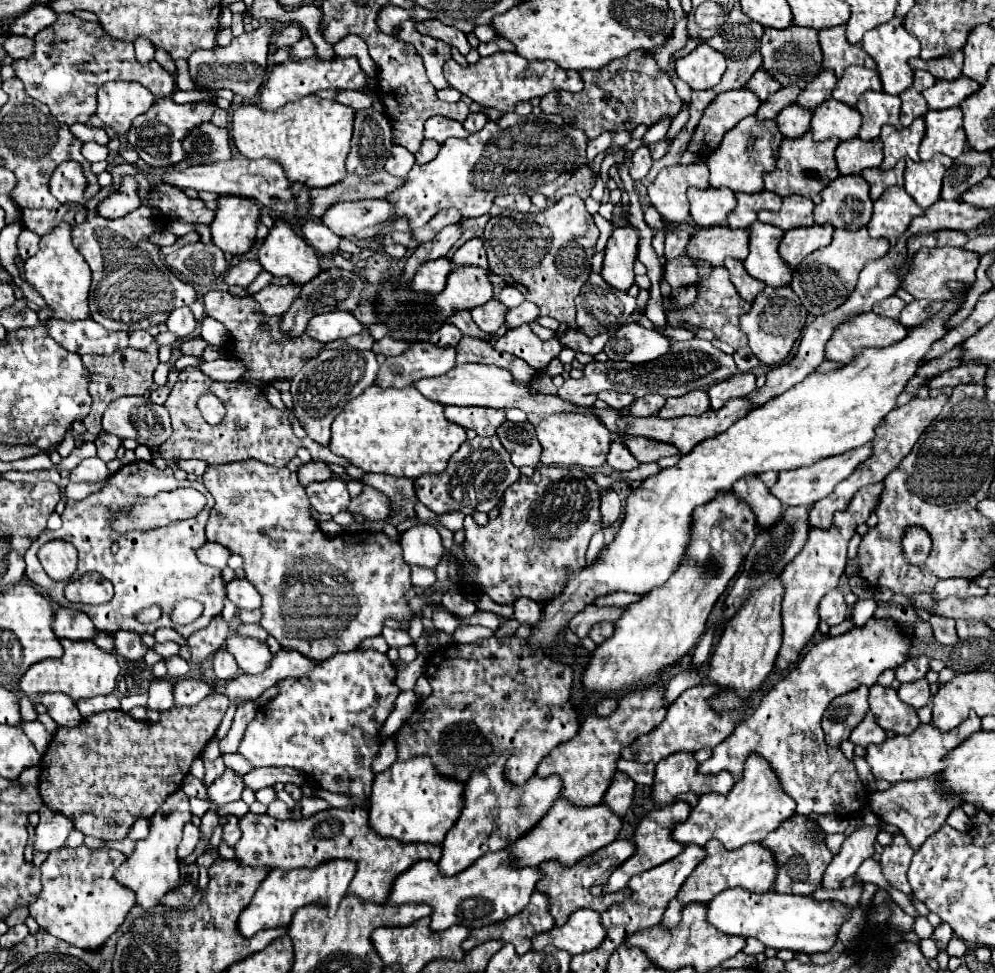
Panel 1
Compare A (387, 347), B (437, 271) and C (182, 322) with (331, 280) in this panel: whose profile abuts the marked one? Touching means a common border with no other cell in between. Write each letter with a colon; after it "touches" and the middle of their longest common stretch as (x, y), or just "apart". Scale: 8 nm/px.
A: apart
B: apart
C: apart

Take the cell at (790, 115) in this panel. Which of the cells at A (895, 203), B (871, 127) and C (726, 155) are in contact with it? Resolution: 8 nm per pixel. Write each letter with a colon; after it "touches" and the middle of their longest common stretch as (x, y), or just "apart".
A: apart
B: apart
C: touches (778, 127)

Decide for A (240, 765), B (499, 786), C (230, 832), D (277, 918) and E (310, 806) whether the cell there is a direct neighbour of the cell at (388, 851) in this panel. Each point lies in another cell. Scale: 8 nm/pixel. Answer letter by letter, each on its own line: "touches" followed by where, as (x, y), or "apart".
A: apart
B: touches (441, 853)
C: touches (240, 830)
D: touches (321, 864)
E: touches (317, 812)

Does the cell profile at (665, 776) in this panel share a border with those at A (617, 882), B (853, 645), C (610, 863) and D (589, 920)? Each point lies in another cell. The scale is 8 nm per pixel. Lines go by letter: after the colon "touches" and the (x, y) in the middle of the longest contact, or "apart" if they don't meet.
A: touches (665, 804)
B: touches (716, 773)
C: apart
D: apart

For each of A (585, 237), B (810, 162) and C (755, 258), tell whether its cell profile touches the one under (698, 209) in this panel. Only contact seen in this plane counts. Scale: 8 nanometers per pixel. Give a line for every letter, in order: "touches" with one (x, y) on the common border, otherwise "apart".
A: apart
B: apart
C: apart

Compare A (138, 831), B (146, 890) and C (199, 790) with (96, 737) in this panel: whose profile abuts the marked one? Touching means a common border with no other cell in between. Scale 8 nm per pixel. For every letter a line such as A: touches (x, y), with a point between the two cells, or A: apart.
A: touches (134, 823)
B: touches (163, 802)
C: touches (183, 780)

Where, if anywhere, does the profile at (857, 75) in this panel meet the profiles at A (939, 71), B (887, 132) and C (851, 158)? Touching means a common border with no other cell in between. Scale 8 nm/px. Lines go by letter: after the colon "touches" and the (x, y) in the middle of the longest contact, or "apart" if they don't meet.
A: apart
B: apart
C: apart

